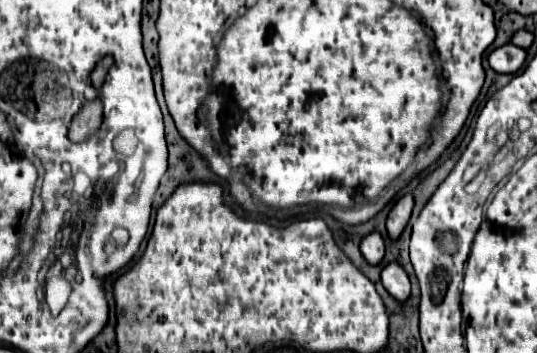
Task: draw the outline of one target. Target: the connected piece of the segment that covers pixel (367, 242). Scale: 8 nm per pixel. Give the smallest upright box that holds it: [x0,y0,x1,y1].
[361,232,385,266]

